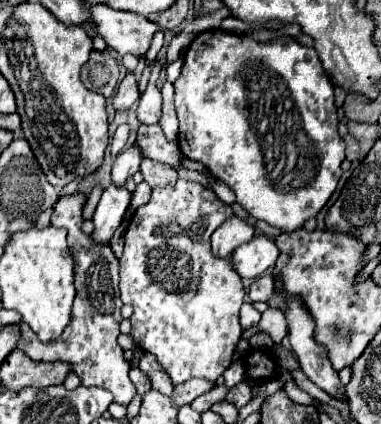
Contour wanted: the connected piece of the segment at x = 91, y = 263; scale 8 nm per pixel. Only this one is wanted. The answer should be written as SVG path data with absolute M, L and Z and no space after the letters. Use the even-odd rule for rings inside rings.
M76 192L70 196L62 196L52 208L52 226L68 230L68 246L74 254L74 284L76 284L76 300L72 308L72 324L52 342L40 342L38 336L22 324L22 336L18 340L18 348L24 350L32 360L44 362L70 362L74 372L80 376L84 386L100 386L112 392L114 402L128 406L136 396L136 388L128 378L130 364L122 354L116 338L120 336L122 322L122 300L118 288L118 258L114 256L110 244L96 244L88 234L82 232L84 216L82 208L86 204L86 196Z

